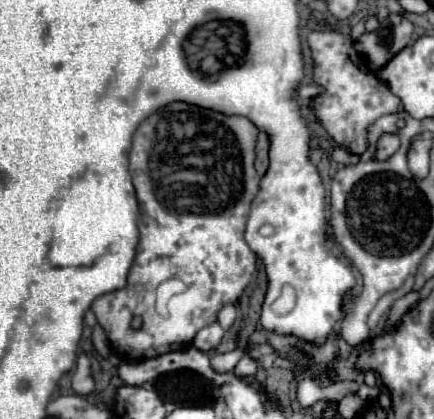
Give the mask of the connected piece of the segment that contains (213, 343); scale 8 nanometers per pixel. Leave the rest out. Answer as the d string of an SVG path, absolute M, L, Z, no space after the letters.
M213 323L213 325L209 325L209 327L203 327L203 329L195 335L193 347L199 349L199 351L217 349L219 343L221 343L221 339L223 339L223 335L225 335L225 331L221 329L221 325L219 325L219 323Z

